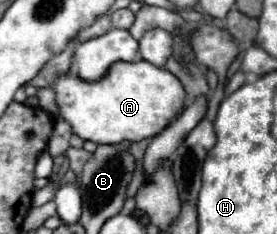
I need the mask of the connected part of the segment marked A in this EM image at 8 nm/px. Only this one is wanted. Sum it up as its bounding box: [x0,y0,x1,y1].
[53,60,185,144]

